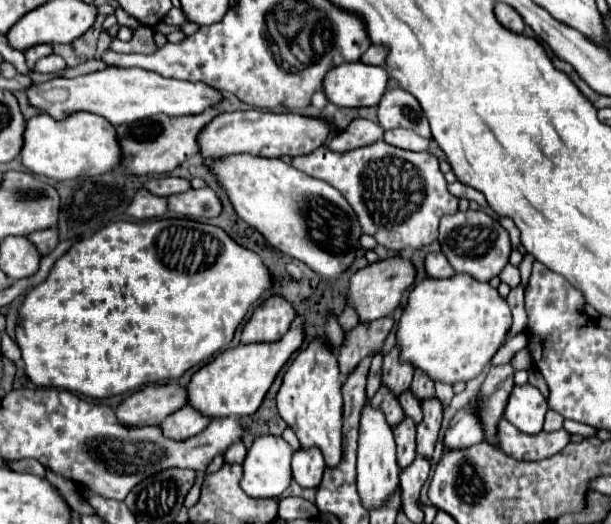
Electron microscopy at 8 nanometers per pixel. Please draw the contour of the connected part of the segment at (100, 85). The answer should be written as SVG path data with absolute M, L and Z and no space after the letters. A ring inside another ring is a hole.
M107 67L103 71L95 71L75 79L57 77L47 83L33 83L27 95L31 105L39 107L41 111L47 111L55 119L63 119L67 113L73 111L91 111L95 115L105 117L111 125L133 123L137 119L145 119L157 113L165 113L169 117L199 115L205 109L219 107L225 101L223 93L207 83L167 79L155 71L147 71L141 67ZM55 87L67 91L67 97L63 101L49 101L49 91L55 91Z

